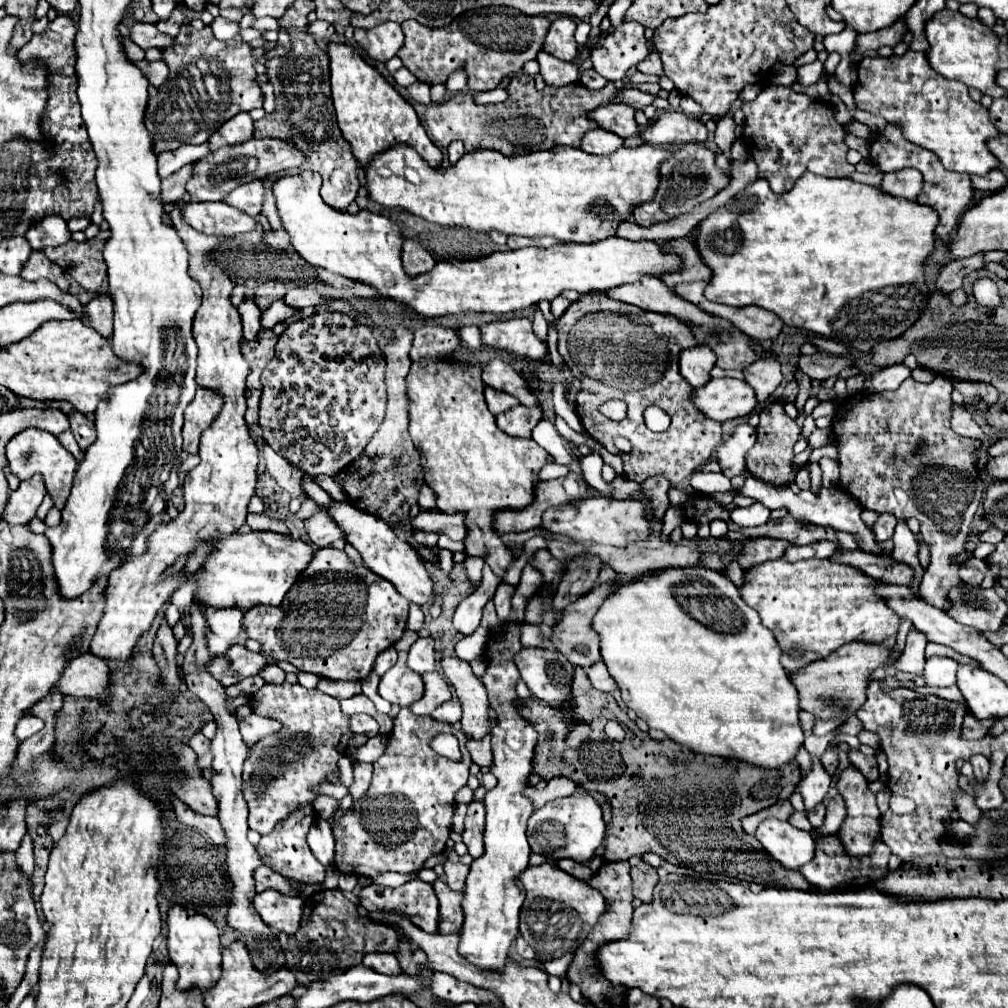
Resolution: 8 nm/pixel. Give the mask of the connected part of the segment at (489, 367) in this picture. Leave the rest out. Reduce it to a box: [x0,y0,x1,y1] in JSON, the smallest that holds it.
[482,360,540,406]

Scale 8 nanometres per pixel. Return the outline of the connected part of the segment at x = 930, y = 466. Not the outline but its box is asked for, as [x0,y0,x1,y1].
[832,376,984,612]

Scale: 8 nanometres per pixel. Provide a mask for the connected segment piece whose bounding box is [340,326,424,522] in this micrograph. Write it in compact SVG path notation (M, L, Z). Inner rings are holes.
M408 326L394 328L394 342L384 346L386 358L386 386L388 386L388 408L386 418L380 424L374 438L362 452L356 474L344 476L340 482L348 494L348 502L354 502L358 510L366 510L386 522L394 522L398 518L408 518L410 506L418 500L418 490L424 484L424 474L420 468L420 454L414 450L412 438L408 434L408 390L406 376L410 372L410 346L412 332Z

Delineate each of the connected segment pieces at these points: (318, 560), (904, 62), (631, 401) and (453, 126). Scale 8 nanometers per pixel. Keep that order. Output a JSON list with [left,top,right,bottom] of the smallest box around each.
[[244,548,408,680],[852,50,998,176],[556,292,722,488],[426,74,618,156]]

